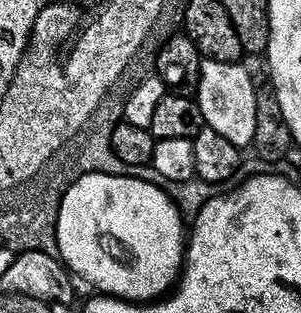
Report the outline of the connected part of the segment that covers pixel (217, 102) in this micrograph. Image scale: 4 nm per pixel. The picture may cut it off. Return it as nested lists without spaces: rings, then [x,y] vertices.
[[[202,60],[201,71],[197,75],[195,86],[195,100],[197,106],[201,108],[205,124],[219,131],[223,139],[231,139],[231,143],[239,147],[249,147],[252,146],[255,135],[258,90],[253,89],[253,81],[243,66],[244,64],[232,61]]]

